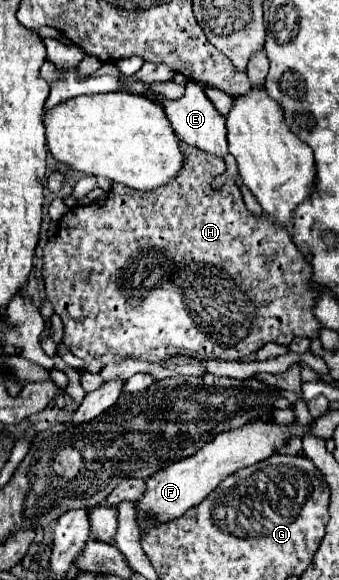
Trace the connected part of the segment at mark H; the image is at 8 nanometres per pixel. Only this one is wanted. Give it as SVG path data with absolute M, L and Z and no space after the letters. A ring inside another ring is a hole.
M184 144L182 150L186 154L186 166L180 170L180 174L176 176L174 182L170 182L162 188L156 188L152 192L136 192L136 190L128 190L128 186L114 184L110 190L110 196L104 202L72 206L58 222L58 234L48 240L48 244L44 248L44 268L42 268L42 276L46 282L46 298L54 304L54 312L62 318L62 324L64 324L64 340L62 342L74 356L78 356L82 360L96 356L102 364L118 362L122 356L134 356L136 360L144 360L144 362L160 362L174 354L188 354L188 356L196 356L202 360L210 360L210 358L240 360L240 358L256 352L258 348L262 348L266 342L290 344L290 340L296 336L304 336L304 338L318 336L320 324L312 314L312 304L316 303L317 294L309 287L313 273L312 264L296 248L288 230L284 226L280 230L278 224L274 220L270 220L268 216L254 218L246 210L240 188L234 182L226 182L220 190L212 188L212 180L216 176L224 174L224 170L226 170L224 160L210 156L208 152L188 146L188 144ZM136 256L138 256L138 278L140 278L138 280L138 298L126 298L124 284L122 284L124 272Z

